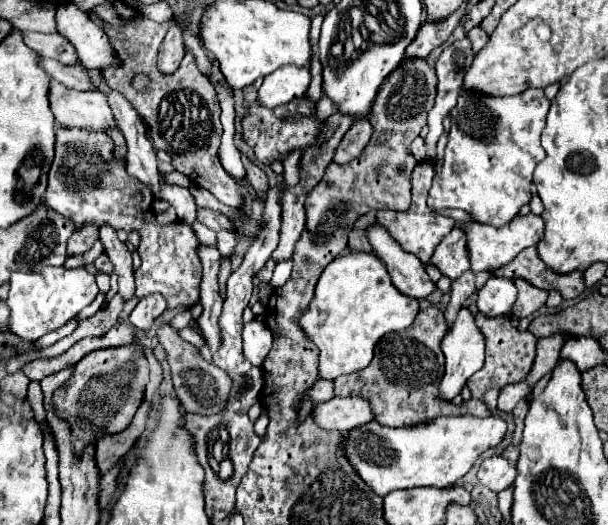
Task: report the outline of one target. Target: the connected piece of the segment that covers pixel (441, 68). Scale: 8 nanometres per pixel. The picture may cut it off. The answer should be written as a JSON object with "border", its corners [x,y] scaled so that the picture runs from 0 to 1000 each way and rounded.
{"border":[[[770,72],[750,76],[737,91],[727,95],[724,110],[717,114],[717,145],[720,145],[720,168],[717,168],[717,190],[714,206],[704,213],[704,259],[697,263],[701,270],[701,293],[707,312],[717,309],[717,270],[724,255],[730,251],[727,244],[727,225],[750,202],[750,190],[760,175],[760,149],[766,133],[773,130],[780,114],[776,84]]]}

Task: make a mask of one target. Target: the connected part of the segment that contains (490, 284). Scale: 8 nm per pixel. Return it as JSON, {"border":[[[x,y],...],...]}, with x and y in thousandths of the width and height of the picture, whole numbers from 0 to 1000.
{"border":[[[806,526],[803,537],[783,556],[783,583],[799,602],[840,602],[842,619],[852,625],[854,610],[842,602],[849,560],[845,533]]]}

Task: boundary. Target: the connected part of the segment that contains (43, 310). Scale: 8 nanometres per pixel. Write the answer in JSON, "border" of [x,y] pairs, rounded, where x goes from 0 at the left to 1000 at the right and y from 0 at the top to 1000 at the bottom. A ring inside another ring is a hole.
{"border":[[[82,507],[72,510],[69,518],[23,518],[13,539],[16,543],[13,629],[46,651],[56,651],[66,640],[115,613],[135,587],[151,579],[161,560],[155,526],[138,510],[109,514],[105,507]],[[30,537],[43,537],[43,541],[30,541]]]}

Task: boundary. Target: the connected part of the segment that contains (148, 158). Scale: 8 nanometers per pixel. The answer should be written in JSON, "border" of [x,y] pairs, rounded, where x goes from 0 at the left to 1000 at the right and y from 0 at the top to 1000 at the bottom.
{"border":[[[141,130],[141,137],[145,137],[148,156],[155,160],[155,168],[174,183],[174,190],[178,190],[178,198],[181,198],[181,210],[188,210],[188,229],[191,229],[191,236],[194,236],[194,244],[197,244],[204,267],[207,267],[207,278],[211,278],[211,290],[207,290],[207,324],[211,324],[220,339],[227,339],[230,347],[237,347],[237,350],[253,366],[253,373],[257,373],[260,362],[263,362],[263,350],[260,350],[260,335],[263,335],[263,328],[260,328],[260,301],[257,301],[253,278],[247,274],[247,267],[243,267],[243,259],[240,259],[240,240],[237,240],[234,225],[227,221],[227,213],[217,206],[217,198],[214,198],[194,171],[178,168],[178,160],[174,160],[174,152],[168,149],[164,133],[145,133],[145,130]]]}

